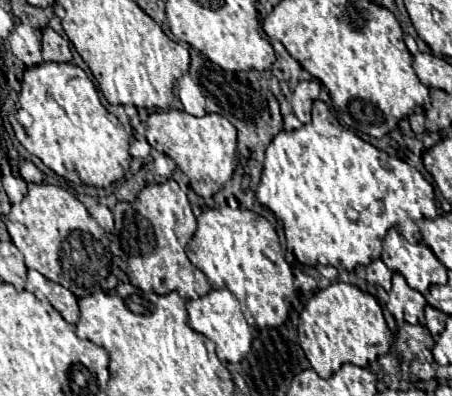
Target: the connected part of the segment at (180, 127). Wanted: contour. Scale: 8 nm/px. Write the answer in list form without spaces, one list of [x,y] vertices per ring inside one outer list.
[[[167,110],[149,114],[145,121],[145,136],[151,147],[169,158],[183,170],[189,178],[189,186],[203,198],[211,198],[219,188],[231,180],[237,166],[237,130],[235,126],[219,114],[205,114],[195,118],[183,110]]]

